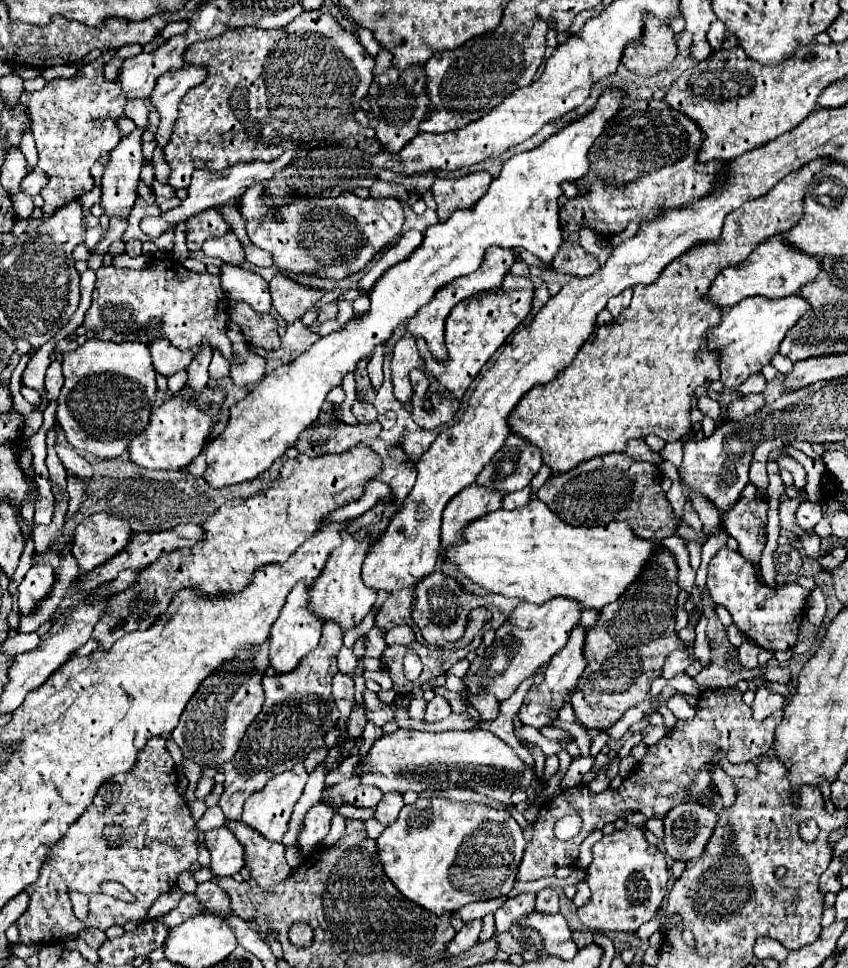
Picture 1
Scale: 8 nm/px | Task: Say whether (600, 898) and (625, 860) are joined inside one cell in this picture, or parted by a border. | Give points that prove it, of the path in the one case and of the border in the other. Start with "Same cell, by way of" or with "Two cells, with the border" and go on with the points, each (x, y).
Same cell, by way of (609, 894)

